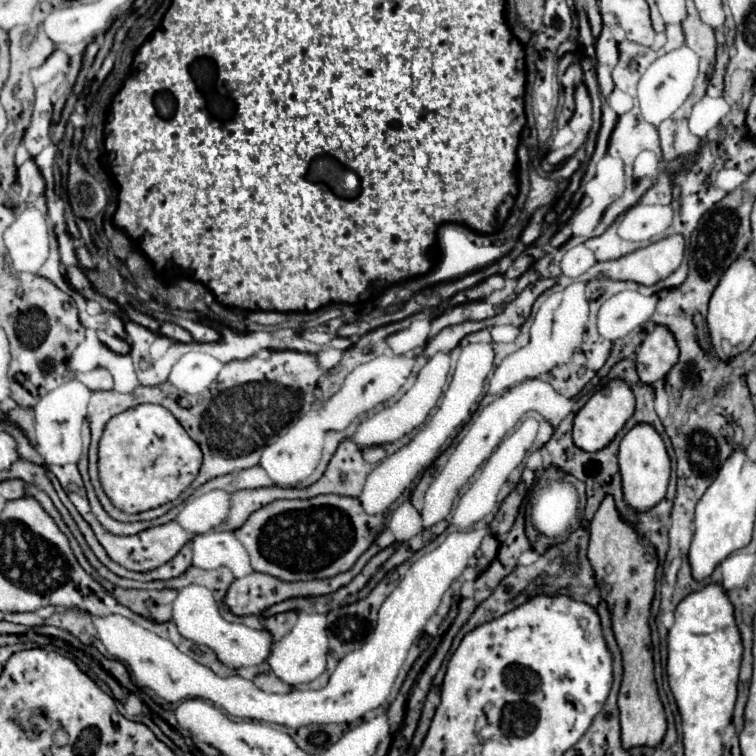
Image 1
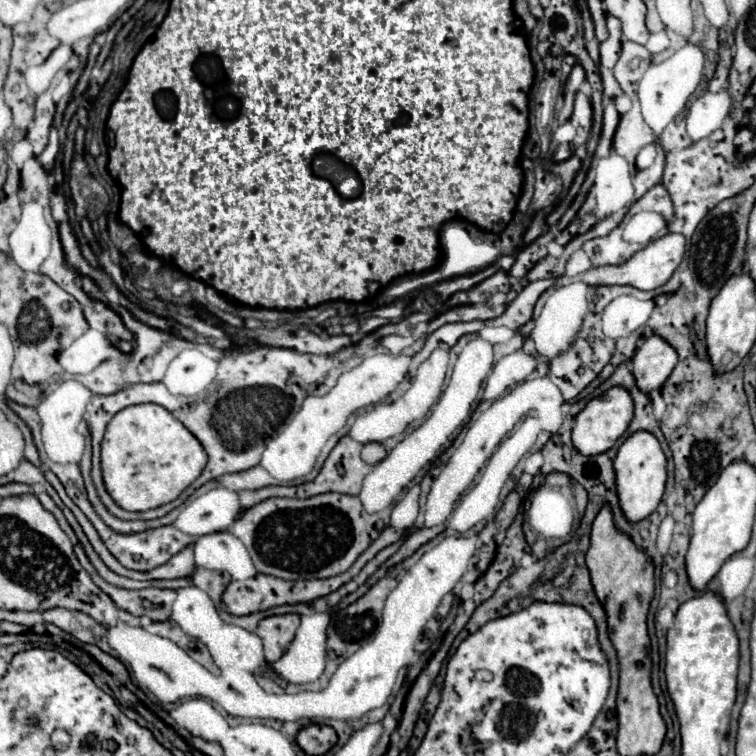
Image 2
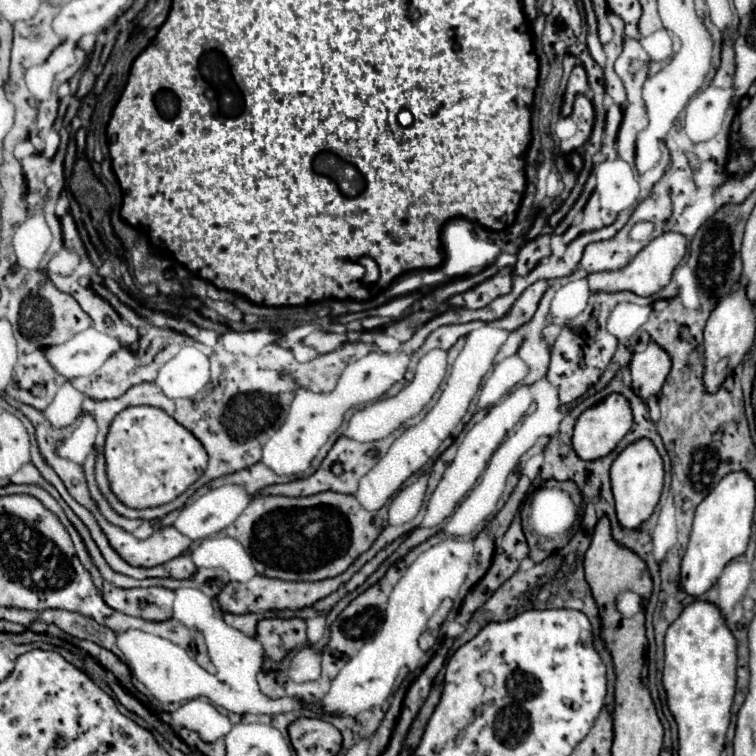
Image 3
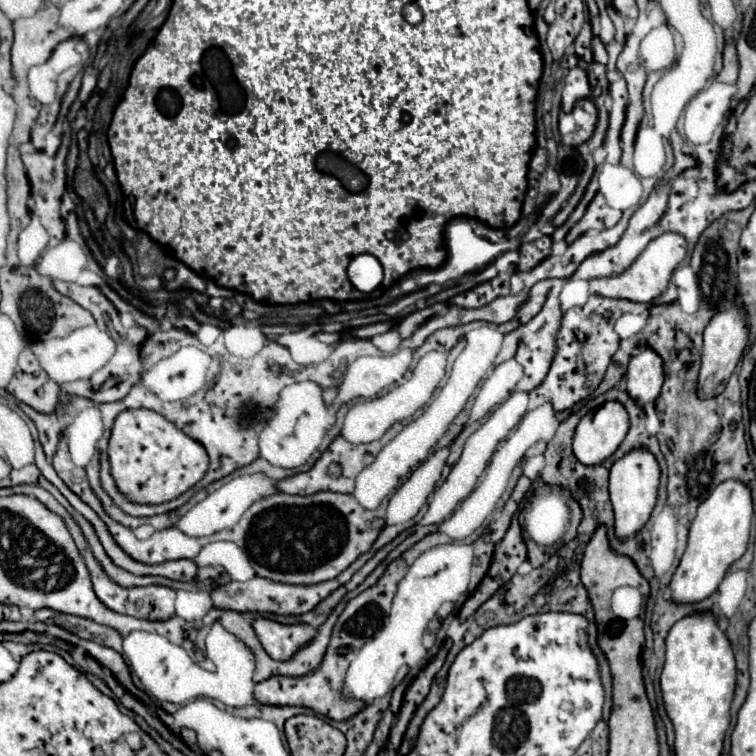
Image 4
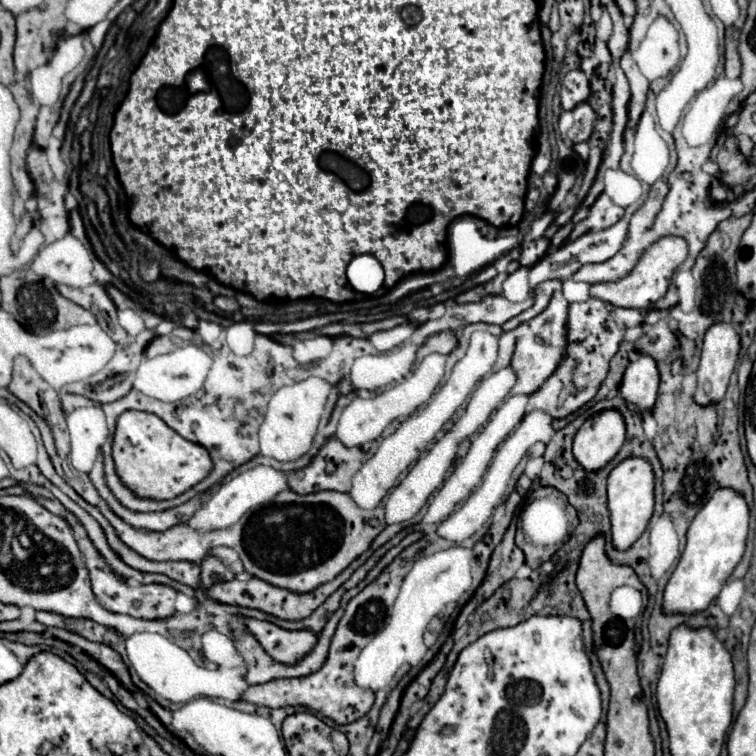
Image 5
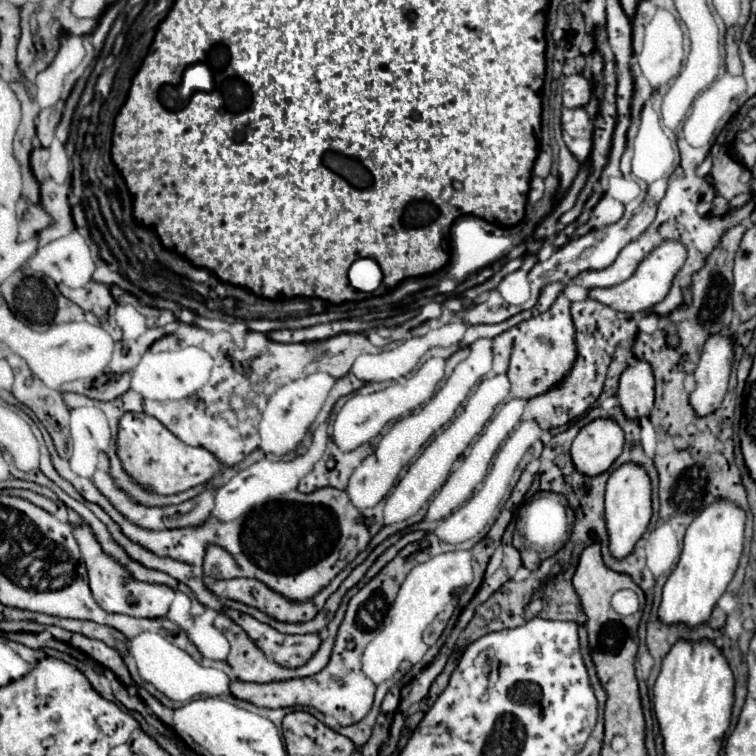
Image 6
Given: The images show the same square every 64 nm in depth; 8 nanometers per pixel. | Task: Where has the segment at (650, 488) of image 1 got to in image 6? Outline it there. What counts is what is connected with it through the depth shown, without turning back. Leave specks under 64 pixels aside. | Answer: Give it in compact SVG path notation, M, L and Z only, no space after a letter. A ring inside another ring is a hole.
M624 464L610 474L606 484L606 504L604 504L604 520L608 530L608 548L612 558L626 558L636 542L646 532L652 518L652 500L650 500L650 478L644 468L632 468L632 464Z

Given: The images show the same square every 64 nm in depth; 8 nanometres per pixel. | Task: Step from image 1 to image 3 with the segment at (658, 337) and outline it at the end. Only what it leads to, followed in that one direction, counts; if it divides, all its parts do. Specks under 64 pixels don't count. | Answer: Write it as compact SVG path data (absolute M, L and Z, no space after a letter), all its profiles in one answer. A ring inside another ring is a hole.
M648 344L646 350L638 352L630 360L630 374L632 374L632 390L642 398L648 400L656 396L670 372L668 354L658 344Z

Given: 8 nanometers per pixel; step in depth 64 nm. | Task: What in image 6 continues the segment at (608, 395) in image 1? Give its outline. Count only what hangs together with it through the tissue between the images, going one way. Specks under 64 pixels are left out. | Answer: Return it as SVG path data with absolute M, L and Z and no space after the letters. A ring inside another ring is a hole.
M594 420L584 426L572 444L572 462L584 476L598 476L606 472L620 456L624 446L624 432L612 420Z

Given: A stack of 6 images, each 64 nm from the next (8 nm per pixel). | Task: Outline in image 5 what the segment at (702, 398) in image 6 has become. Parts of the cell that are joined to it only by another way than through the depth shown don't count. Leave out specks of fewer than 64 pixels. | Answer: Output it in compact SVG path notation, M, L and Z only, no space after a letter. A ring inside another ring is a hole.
M734 322L714 324L706 332L704 346L702 346L702 356L700 356L700 366L696 370L696 376L698 376L698 388L696 388L696 394L694 394L696 404L712 406L712 404L716 404L724 398L730 374L732 374L732 370L736 366L736 360L738 360L738 352L740 352L740 336L736 332Z

